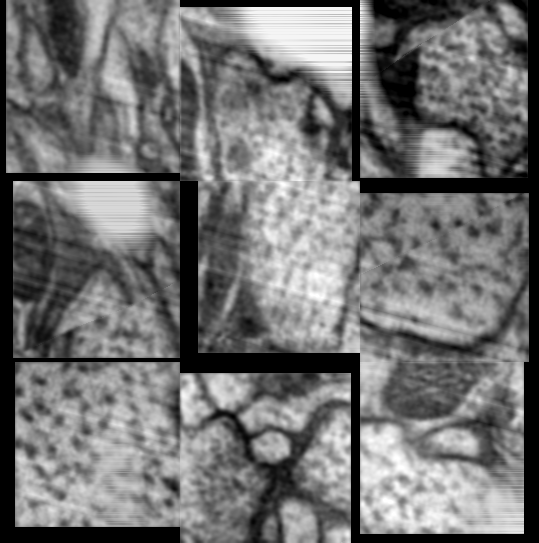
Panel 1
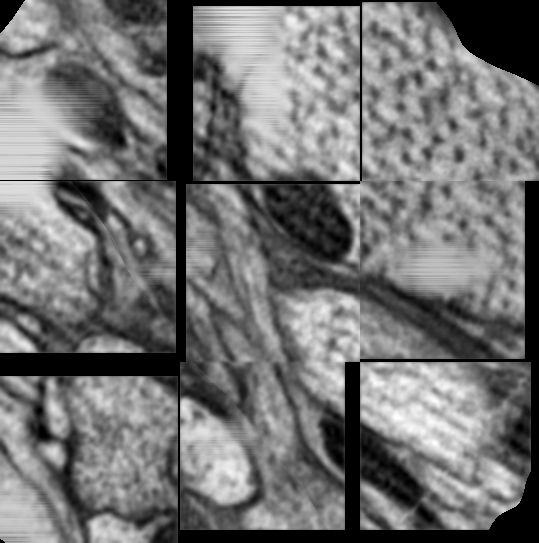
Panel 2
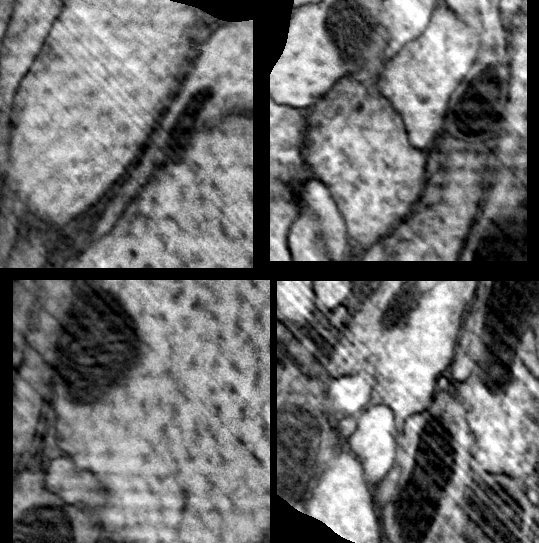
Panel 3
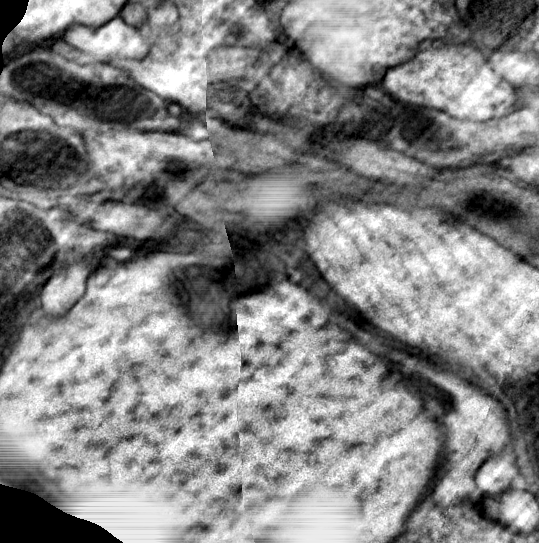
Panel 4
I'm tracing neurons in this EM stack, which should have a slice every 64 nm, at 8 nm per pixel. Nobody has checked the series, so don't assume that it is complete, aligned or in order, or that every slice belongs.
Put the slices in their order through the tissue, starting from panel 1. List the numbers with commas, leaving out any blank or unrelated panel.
1, 2, 4, 3

